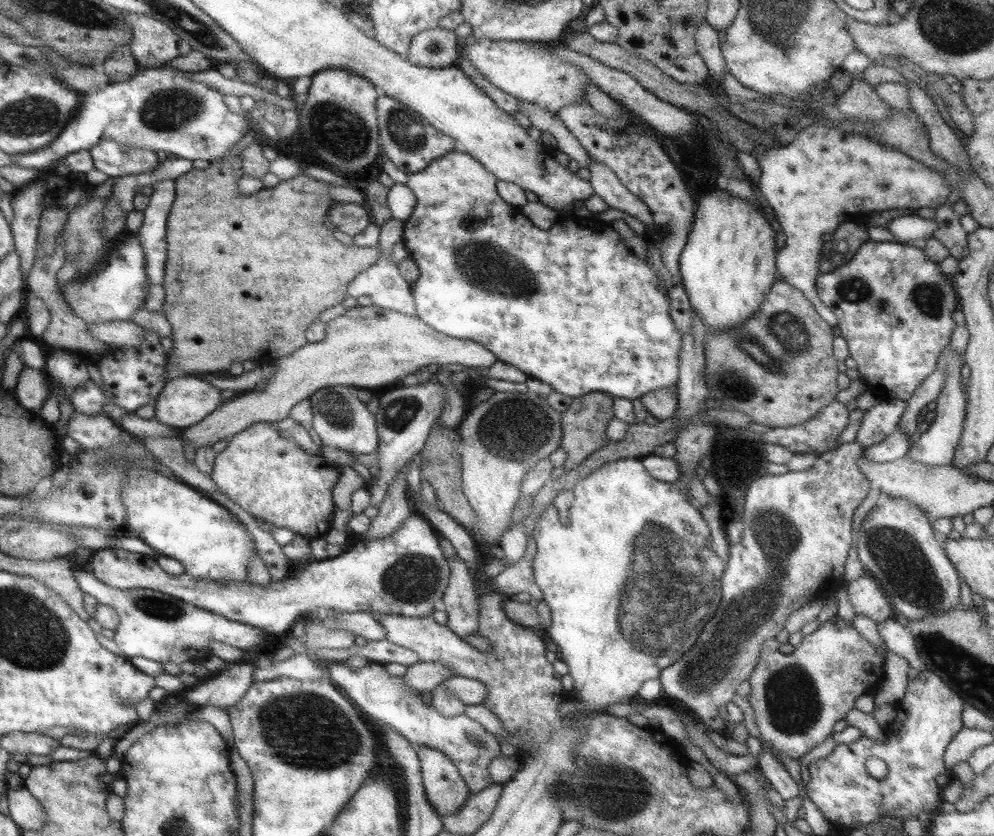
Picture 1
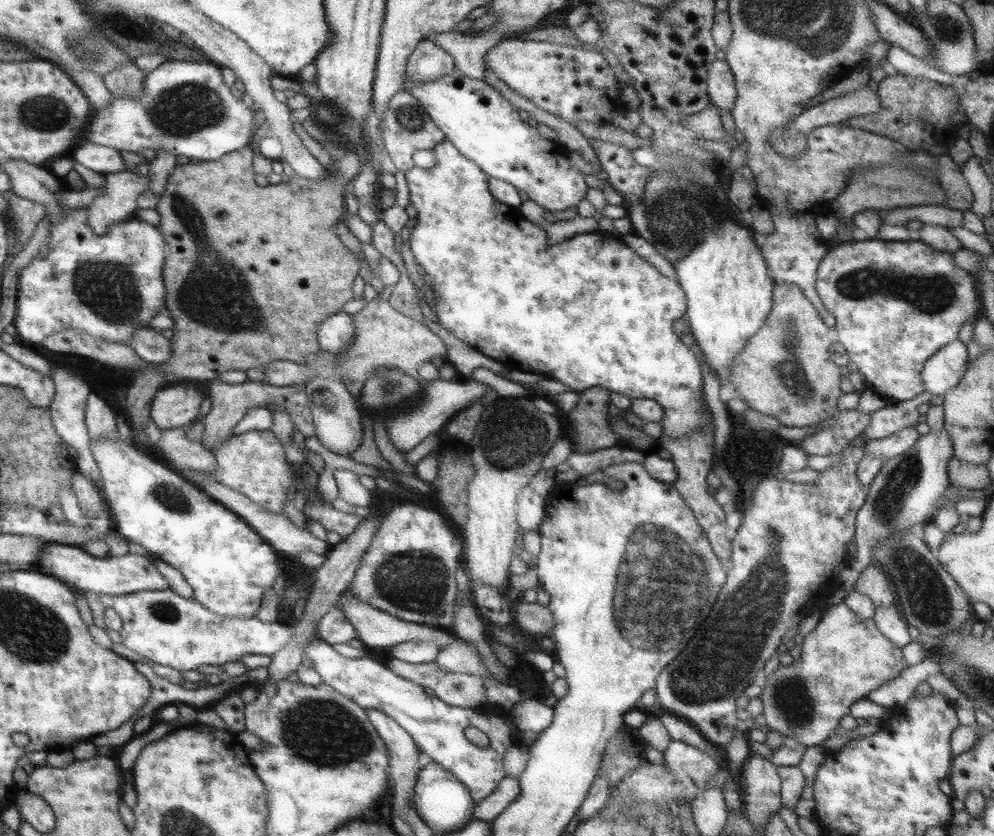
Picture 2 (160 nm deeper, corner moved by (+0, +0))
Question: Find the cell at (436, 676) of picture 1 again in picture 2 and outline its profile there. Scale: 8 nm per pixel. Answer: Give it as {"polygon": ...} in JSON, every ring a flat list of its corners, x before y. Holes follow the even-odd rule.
{"polygon":[[455,638,445,647,441,647,433,661,444,671,491,677,481,656,469,643,461,639]]}

